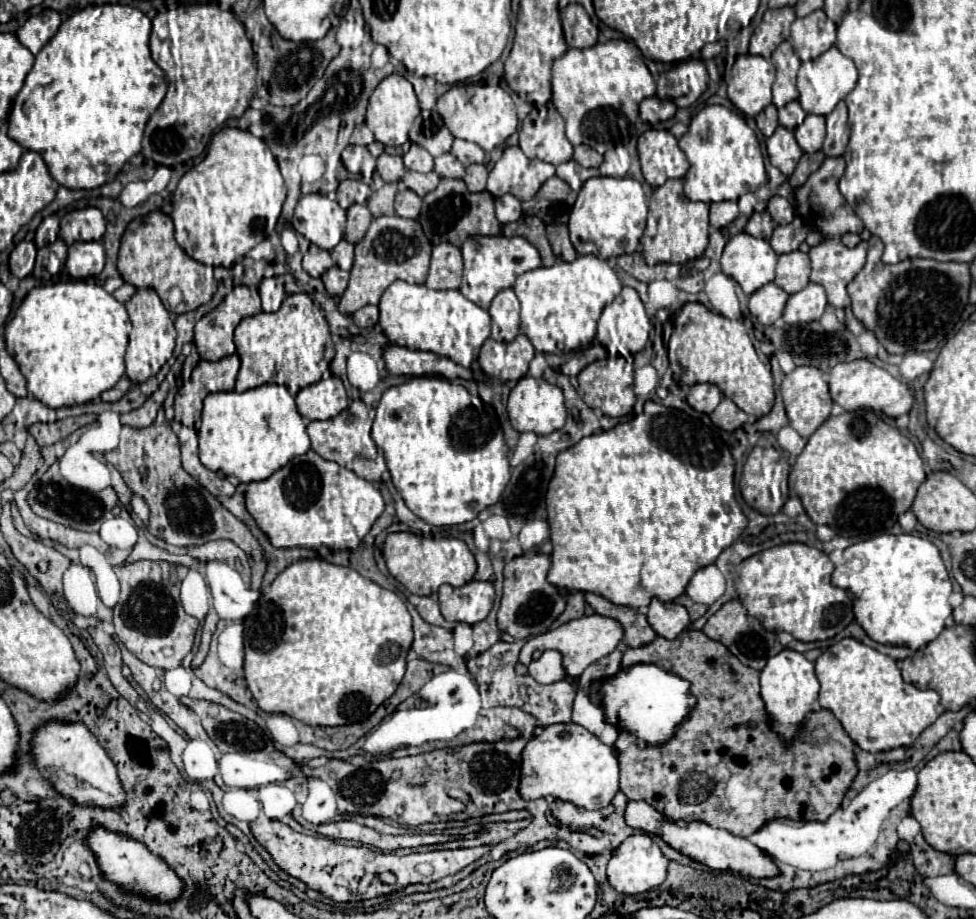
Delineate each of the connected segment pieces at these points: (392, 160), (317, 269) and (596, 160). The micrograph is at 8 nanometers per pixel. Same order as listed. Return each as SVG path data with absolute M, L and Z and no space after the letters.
M381 154L377 158L377 172L385 182L399 182L407 170L405 170L405 164L403 164L401 156Z
M311 244L309 252L303 258L303 268L307 270L307 274L311 274L313 278L319 278L323 272L327 272L333 266L335 266L335 262L329 256L329 252L327 250L321 250L315 244Z
M575 146L575 154L573 160L579 162L583 168L599 168L603 162L603 156L597 154L593 148L589 146Z

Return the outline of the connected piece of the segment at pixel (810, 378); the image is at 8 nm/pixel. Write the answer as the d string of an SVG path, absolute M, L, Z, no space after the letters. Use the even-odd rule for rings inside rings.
M797 366L791 374L787 374L781 384L781 396L785 402L789 426L795 428L803 438L809 438L829 418L833 406L828 383L823 380L821 370L815 366Z

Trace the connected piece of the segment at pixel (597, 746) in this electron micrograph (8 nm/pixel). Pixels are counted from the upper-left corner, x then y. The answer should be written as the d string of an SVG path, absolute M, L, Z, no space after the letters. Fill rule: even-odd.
M573 722L547 726L527 742L521 758L519 790L525 800L553 796L585 810L601 810L619 790L619 760L613 748Z

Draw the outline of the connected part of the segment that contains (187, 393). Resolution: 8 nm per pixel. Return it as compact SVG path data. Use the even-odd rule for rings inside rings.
M237 354L217 362L201 360L175 396L175 420L189 427L194 426L201 416L205 397L211 392L231 392L239 368Z

